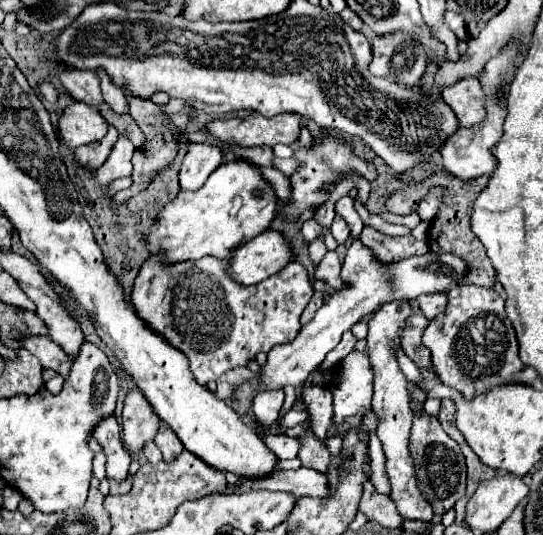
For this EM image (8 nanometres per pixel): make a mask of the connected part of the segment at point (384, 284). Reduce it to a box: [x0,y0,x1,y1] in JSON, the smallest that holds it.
[234,196,468,418]

